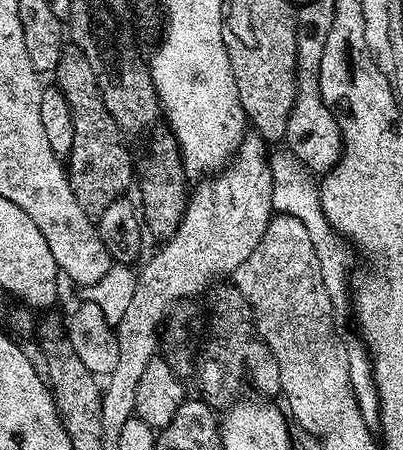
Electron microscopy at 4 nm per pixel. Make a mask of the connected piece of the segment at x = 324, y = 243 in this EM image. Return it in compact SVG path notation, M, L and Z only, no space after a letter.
M278 149L269 156L270 172L272 173L272 205L274 211L280 215L296 217L308 229L308 237L316 249L316 257L320 265L320 273L324 281L324 287L328 289L328 297L334 306L335 316L342 317L348 311L348 287L346 291L346 266L350 263L350 251L347 240L335 231L334 227L324 217L319 188L312 180L311 172L303 167L301 161L288 149Z

